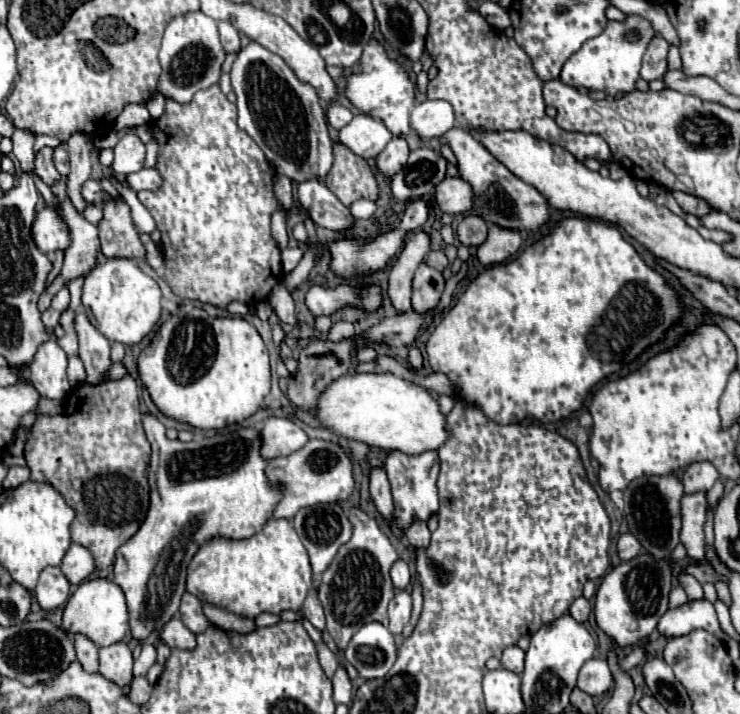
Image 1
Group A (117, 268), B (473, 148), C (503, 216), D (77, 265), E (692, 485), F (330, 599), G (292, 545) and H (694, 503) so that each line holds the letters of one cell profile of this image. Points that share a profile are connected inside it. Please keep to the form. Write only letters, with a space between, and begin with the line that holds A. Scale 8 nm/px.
A
B C
D
E
F
G
H

